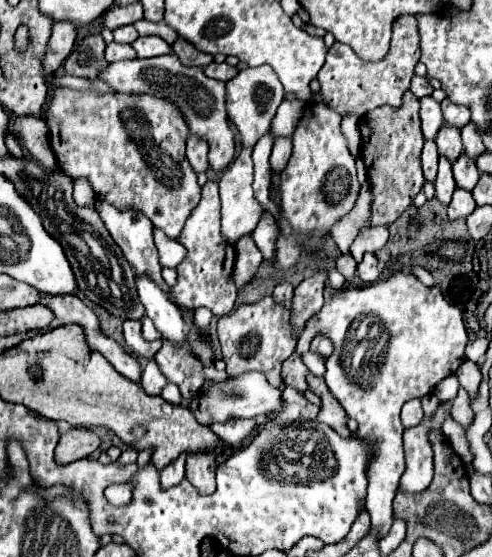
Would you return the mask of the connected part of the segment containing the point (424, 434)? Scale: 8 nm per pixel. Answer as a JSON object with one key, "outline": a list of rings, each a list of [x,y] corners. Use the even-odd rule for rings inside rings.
{"outline":[[[439,402],[433,416],[423,416],[421,424],[405,430],[405,472],[399,490],[407,494],[423,492],[433,480],[433,448],[431,432],[441,430],[445,418],[451,414],[451,402]]]}

